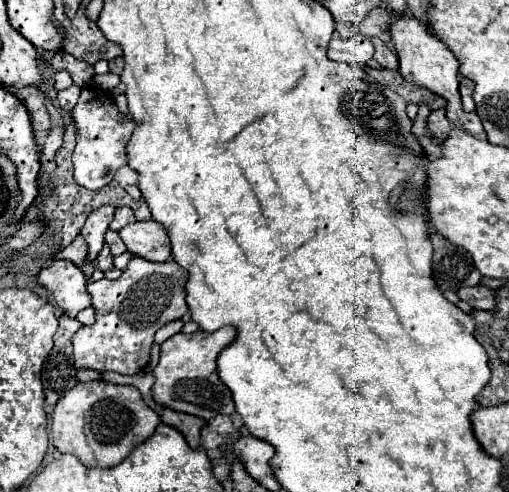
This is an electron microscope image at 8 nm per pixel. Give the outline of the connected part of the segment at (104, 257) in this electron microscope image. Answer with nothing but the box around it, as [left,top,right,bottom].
[96,244,114,272]

